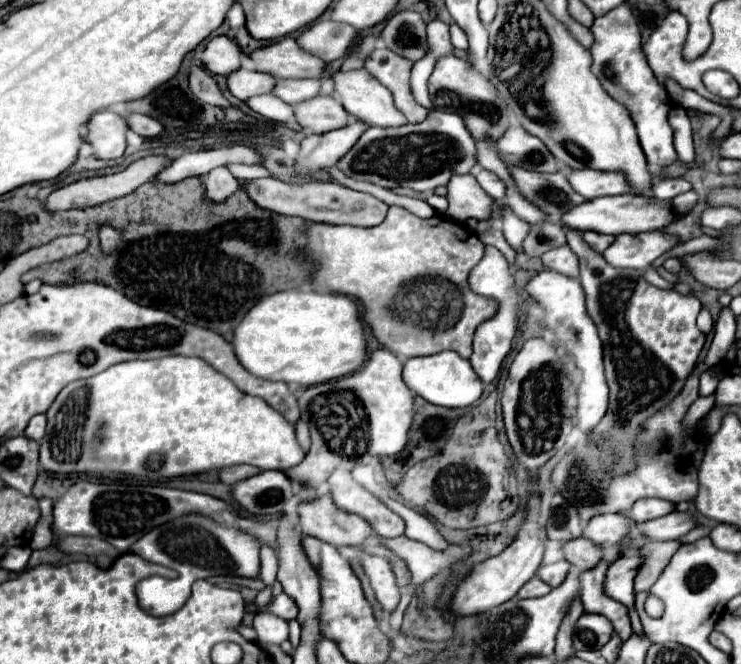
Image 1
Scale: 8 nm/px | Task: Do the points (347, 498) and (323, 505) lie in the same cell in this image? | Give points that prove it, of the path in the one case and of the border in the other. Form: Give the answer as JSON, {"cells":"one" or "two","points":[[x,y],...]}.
{"cells":"two","points":[[330,492],[335,504],[341,510],[364,517],[373,527],[373,530]]}

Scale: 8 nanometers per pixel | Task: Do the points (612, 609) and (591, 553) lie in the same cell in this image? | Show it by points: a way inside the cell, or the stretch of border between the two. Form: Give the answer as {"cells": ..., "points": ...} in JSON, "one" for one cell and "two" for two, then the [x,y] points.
{"cells":"two","points":[[579,573],[583,573],[592,570],[593,568],[596,568],[606,558]]}

